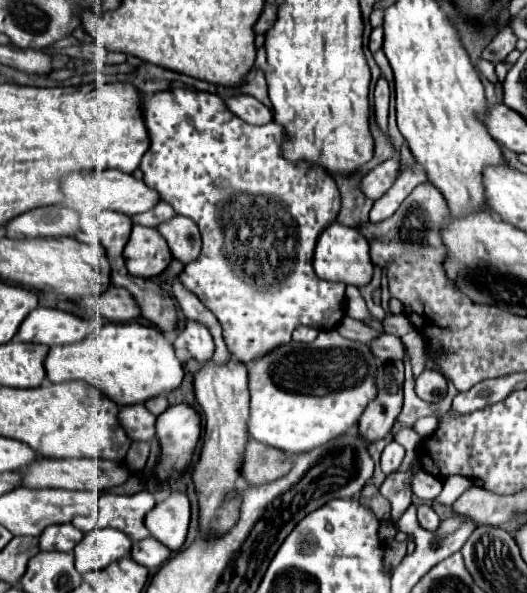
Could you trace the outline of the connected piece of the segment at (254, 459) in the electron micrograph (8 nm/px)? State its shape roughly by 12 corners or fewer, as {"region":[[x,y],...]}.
{"region":[[248,437],[240,477],[268,483],[290,469],[284,451]]}

